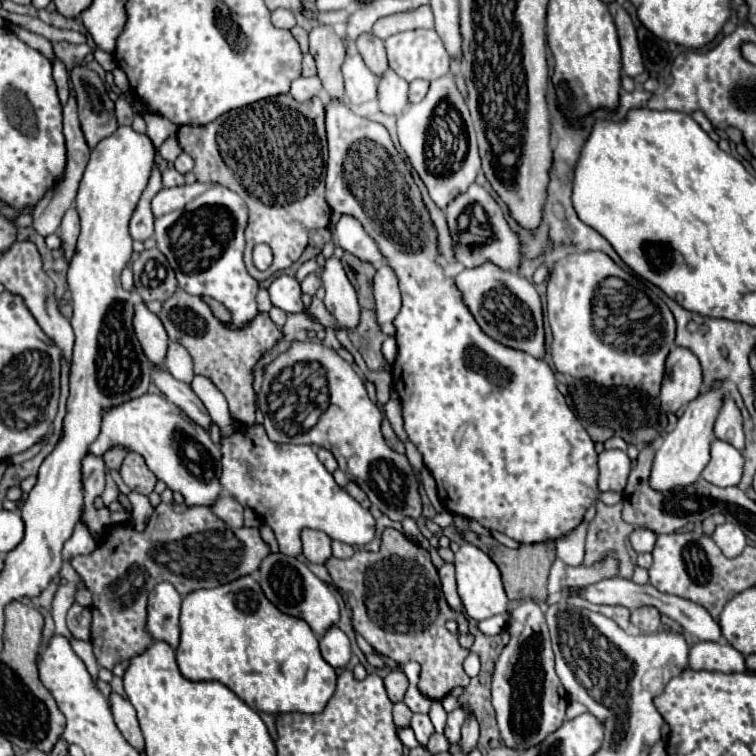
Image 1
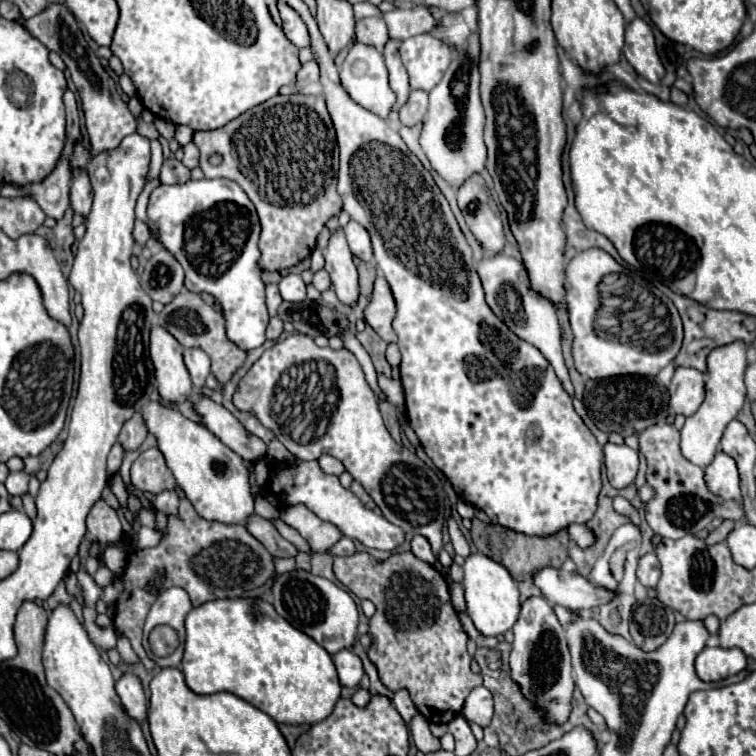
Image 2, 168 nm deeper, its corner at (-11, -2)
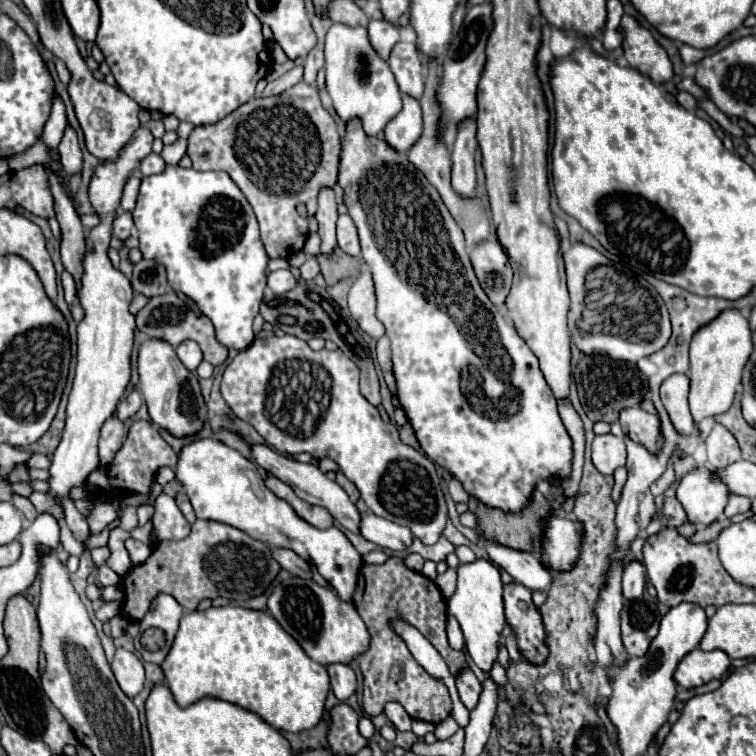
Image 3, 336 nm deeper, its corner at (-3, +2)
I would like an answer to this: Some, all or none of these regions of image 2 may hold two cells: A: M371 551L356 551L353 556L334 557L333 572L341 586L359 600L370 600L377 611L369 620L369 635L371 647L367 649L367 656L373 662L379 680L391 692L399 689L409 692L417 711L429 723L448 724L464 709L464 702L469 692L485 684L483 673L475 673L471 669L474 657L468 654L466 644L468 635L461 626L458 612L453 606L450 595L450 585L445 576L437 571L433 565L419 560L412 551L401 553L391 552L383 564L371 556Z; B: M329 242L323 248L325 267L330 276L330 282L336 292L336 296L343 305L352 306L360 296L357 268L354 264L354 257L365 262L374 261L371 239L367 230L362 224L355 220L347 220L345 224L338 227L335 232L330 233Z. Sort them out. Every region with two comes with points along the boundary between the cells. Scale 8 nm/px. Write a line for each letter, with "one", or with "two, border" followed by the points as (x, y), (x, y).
A: one
B: two, border (343, 225), (342, 229), (347, 245), (354, 256)

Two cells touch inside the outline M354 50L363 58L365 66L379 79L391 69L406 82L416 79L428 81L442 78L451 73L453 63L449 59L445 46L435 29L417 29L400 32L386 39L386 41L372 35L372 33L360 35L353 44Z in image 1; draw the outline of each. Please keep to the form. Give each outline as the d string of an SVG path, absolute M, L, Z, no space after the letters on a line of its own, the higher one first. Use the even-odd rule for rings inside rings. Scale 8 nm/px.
M417 29L394 34L386 39L385 48L389 69L408 83L416 79L436 80L453 70L450 67L453 63L435 29Z
M360 35L353 44L354 50L363 58L365 66L379 79L389 70L385 41L372 35Z

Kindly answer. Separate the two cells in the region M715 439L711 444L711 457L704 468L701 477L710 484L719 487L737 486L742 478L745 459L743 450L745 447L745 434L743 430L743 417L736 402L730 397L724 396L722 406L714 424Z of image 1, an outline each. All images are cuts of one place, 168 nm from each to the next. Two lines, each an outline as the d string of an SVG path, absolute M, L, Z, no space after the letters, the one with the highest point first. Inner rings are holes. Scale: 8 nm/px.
M724 396L722 406L714 424L715 439L724 440L735 446L737 450L744 450L745 434L743 430L743 417L736 402Z
M714 439L710 452L710 460L701 477L719 487L738 487L745 463L743 451L724 440Z

